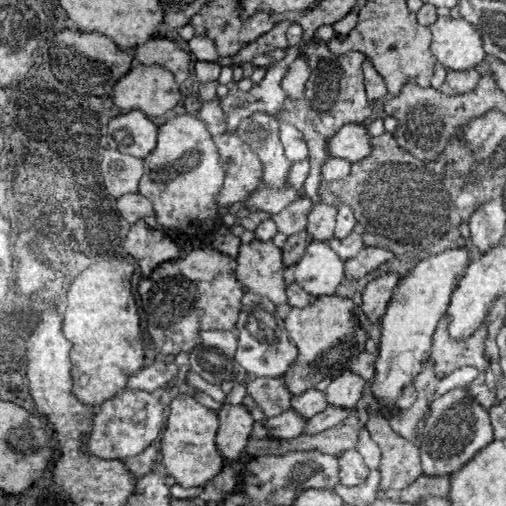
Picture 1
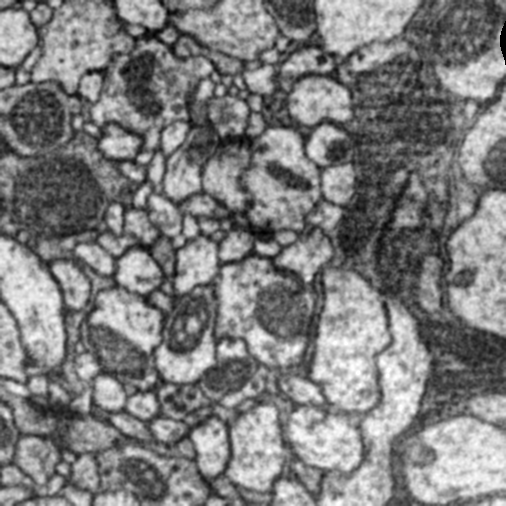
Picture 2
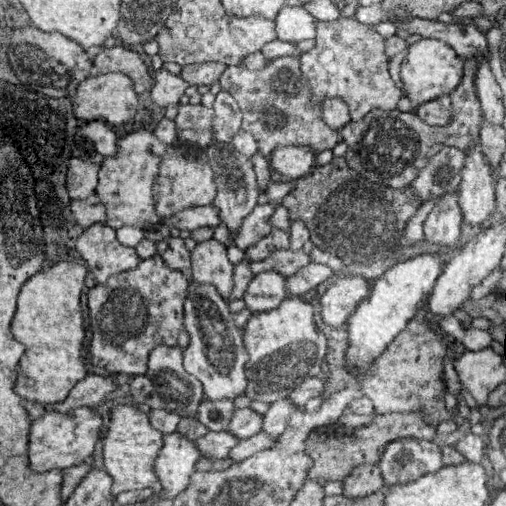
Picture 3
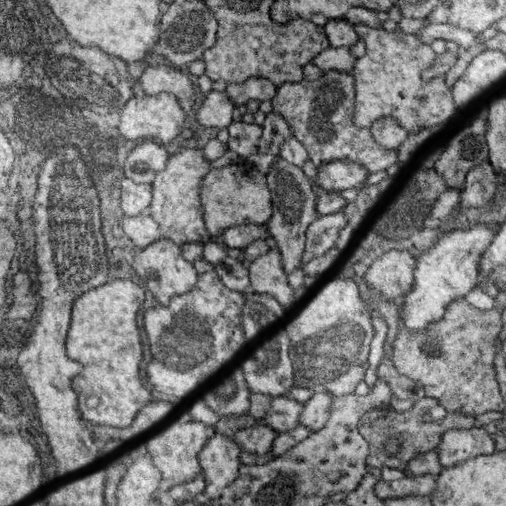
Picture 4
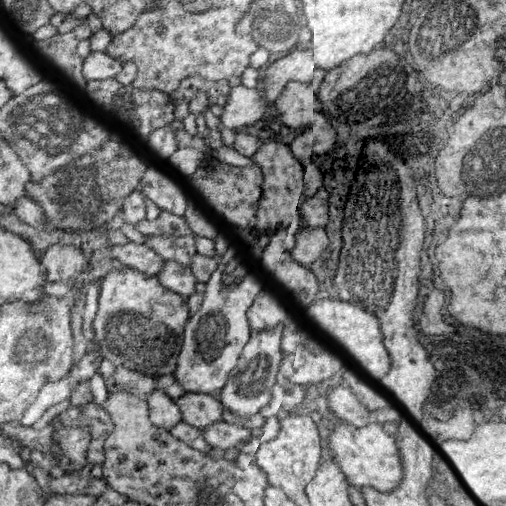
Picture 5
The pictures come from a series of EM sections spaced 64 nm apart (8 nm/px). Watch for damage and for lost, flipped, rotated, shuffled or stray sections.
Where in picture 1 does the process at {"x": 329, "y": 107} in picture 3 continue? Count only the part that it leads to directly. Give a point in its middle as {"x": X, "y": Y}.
{"x": 374, "y": 87}

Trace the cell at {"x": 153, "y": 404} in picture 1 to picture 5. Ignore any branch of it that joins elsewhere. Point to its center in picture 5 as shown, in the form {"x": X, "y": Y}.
{"x": 369, "y": 458}

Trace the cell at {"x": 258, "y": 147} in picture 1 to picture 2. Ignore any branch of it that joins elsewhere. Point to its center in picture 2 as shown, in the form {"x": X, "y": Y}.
{"x": 183, "y": 168}

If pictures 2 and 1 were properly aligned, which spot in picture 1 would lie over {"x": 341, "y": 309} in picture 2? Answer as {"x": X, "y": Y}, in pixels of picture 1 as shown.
{"x": 109, "y": 298}

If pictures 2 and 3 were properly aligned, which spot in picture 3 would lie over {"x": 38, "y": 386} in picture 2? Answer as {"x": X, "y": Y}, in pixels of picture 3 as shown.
{"x": 359, "y": 412}

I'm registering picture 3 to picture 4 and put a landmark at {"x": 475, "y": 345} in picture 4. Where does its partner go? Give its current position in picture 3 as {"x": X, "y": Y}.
{"x": 427, "y": 361}

